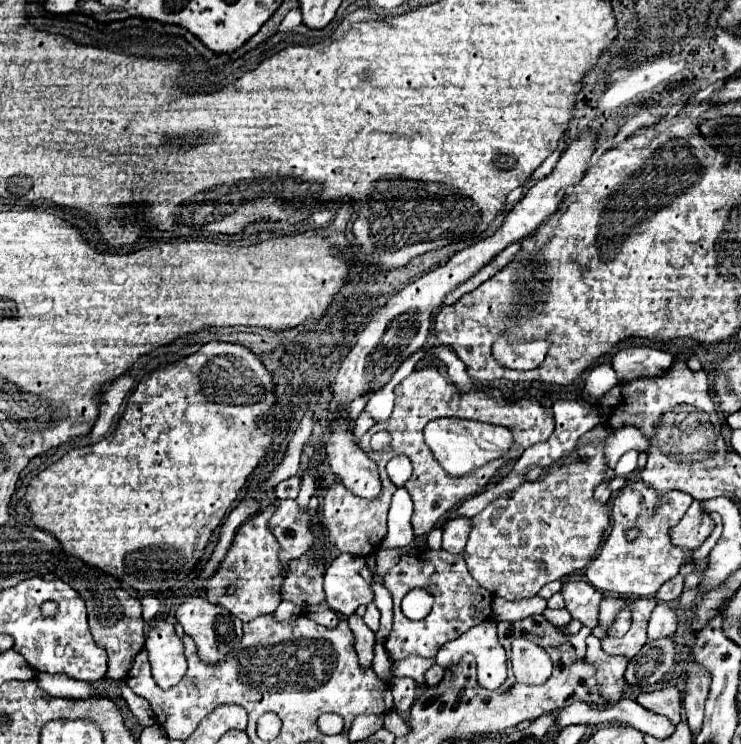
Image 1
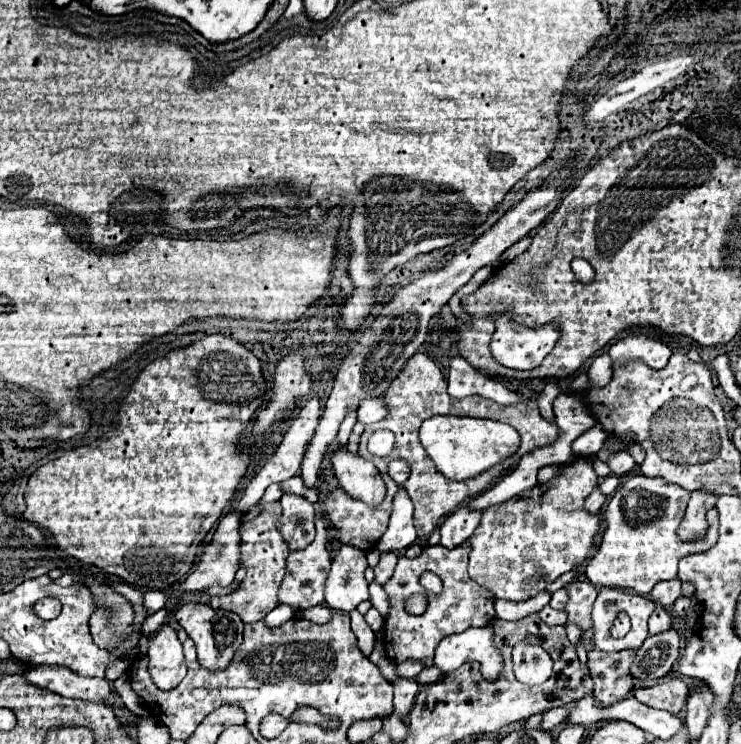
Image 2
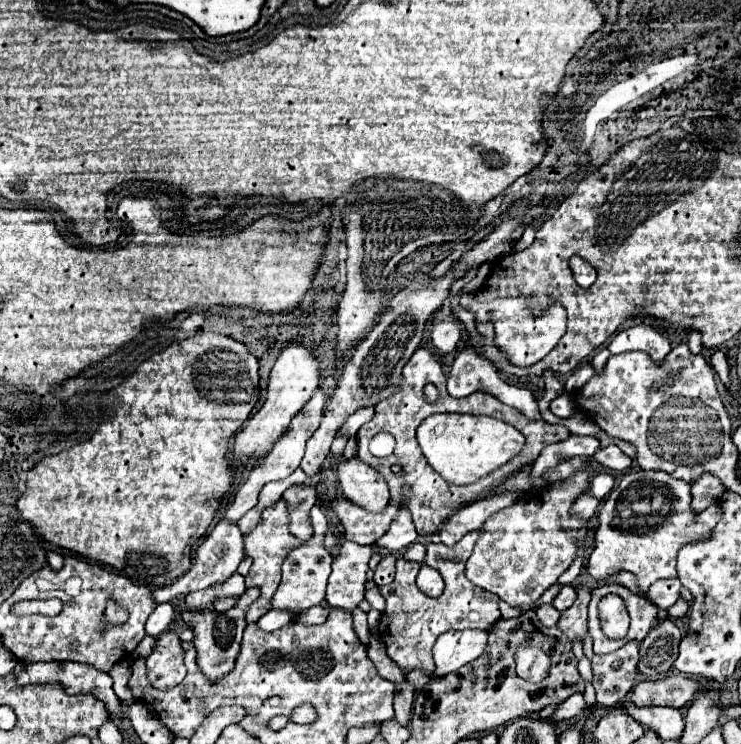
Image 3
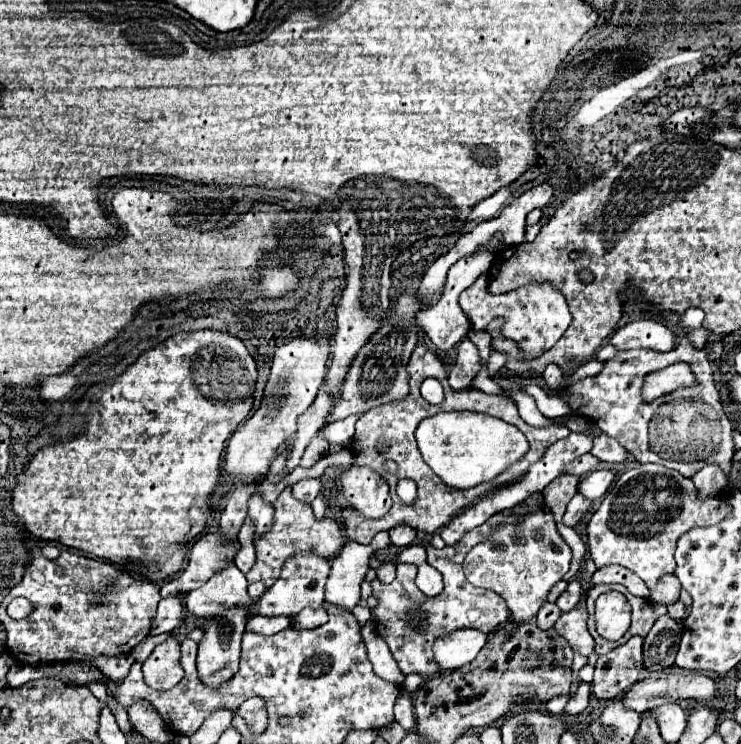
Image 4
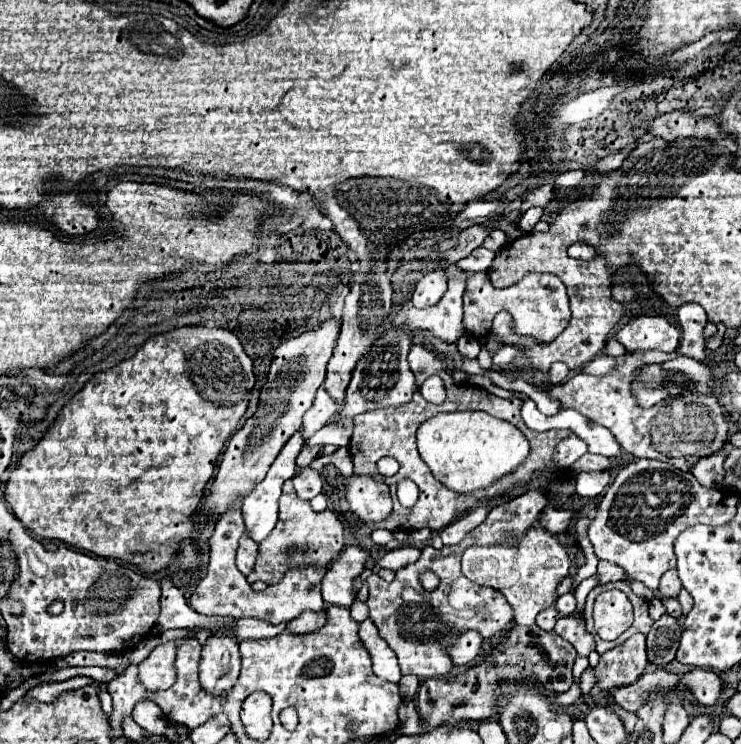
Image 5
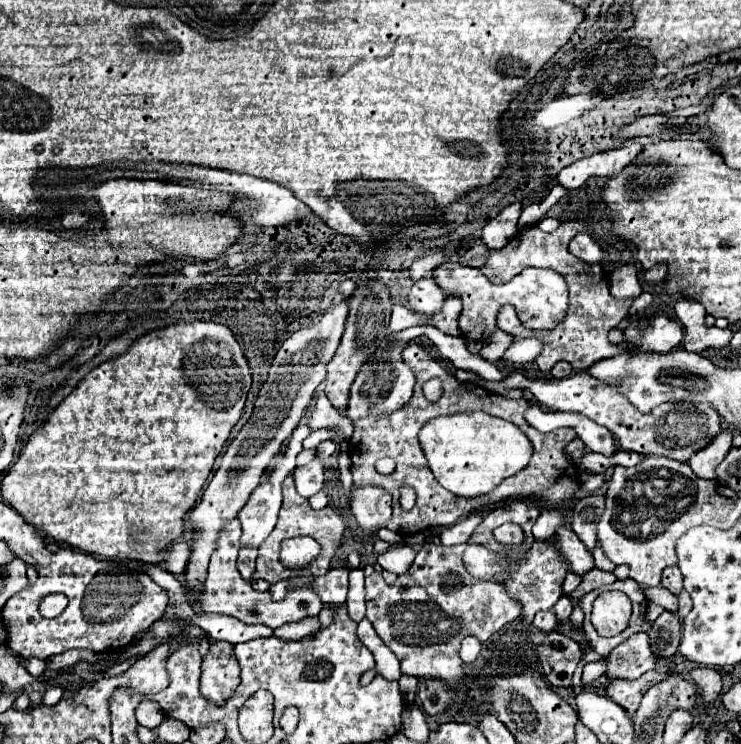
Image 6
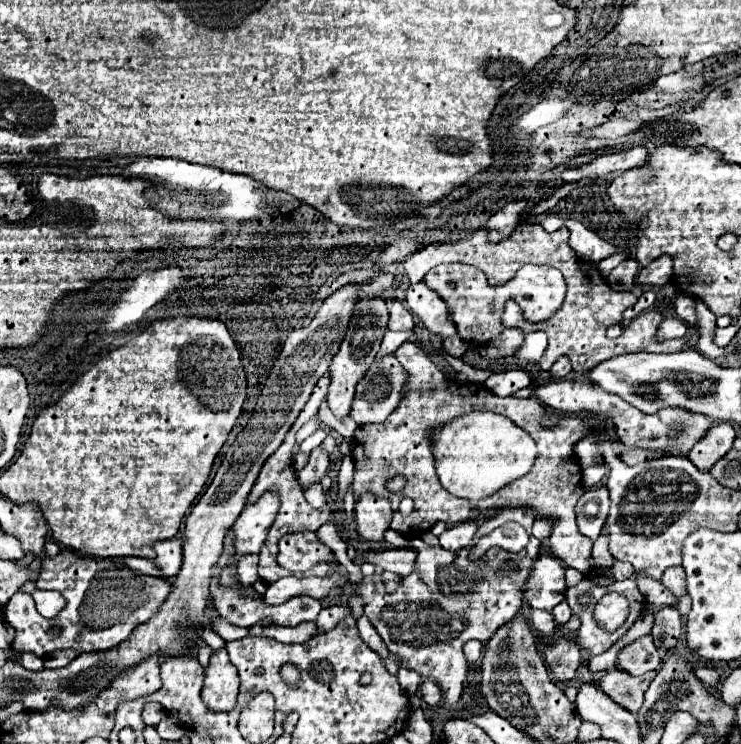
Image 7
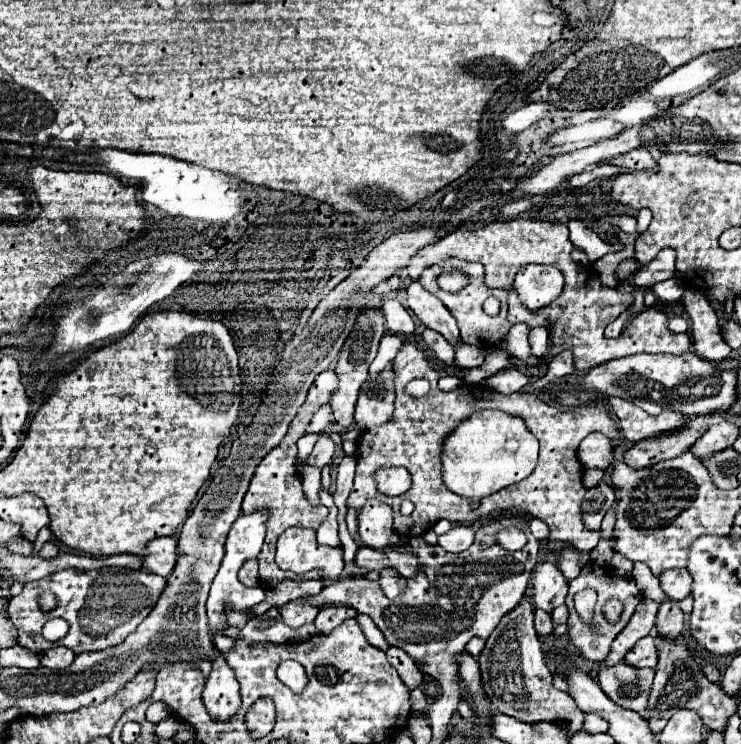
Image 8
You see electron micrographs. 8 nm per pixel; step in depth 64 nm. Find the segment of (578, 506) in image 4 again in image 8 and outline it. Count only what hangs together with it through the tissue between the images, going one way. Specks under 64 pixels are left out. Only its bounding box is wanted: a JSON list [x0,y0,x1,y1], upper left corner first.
[528,518,548,540]

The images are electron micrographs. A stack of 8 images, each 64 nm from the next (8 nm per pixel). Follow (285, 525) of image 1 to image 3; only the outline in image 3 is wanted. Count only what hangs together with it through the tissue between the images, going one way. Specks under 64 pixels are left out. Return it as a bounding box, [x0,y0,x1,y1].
[282,486,316,542]

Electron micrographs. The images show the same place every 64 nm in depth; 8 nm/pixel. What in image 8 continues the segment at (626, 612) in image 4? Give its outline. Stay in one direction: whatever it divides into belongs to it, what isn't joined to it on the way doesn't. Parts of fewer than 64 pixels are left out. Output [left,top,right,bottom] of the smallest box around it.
[604,600,624,622]

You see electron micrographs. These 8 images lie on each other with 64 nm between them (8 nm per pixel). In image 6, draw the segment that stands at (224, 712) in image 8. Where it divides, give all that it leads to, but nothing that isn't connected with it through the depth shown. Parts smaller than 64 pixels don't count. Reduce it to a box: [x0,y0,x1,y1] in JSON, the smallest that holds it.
[200,640,240,704]

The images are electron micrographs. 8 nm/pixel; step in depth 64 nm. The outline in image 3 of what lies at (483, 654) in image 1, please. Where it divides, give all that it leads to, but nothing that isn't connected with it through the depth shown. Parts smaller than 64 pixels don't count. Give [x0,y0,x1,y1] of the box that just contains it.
[434,630,488,676]

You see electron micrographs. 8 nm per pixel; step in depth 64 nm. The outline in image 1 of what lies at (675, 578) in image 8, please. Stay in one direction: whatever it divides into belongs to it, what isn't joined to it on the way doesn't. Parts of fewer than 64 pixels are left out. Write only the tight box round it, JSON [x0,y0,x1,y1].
[656,576,684,602]

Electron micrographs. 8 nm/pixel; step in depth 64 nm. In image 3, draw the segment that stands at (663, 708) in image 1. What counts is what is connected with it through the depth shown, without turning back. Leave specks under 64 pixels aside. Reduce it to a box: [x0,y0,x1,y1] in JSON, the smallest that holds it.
[632,674,700,708]

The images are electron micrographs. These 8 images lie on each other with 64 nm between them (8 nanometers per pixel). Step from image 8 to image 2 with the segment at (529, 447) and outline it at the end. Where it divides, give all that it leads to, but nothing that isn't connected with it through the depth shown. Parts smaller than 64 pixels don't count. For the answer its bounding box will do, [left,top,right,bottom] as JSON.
[420,416,520,480]

